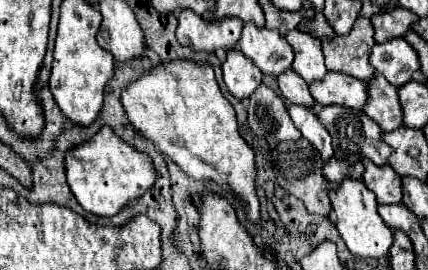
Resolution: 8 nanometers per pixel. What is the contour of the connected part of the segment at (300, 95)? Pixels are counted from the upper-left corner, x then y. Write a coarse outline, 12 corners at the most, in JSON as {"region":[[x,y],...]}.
{"region":[[295,71],[279,75],[283,97],[289,103],[315,109],[309,85]]}

